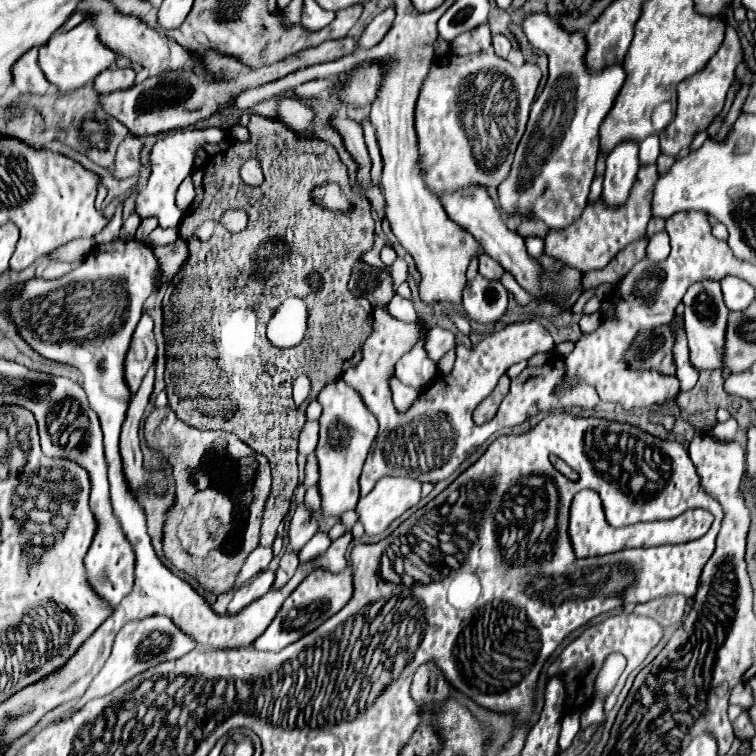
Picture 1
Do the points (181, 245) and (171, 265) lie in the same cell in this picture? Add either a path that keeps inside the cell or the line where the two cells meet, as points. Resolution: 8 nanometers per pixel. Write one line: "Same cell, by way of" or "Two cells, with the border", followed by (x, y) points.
Same cell, by way of (180, 256)

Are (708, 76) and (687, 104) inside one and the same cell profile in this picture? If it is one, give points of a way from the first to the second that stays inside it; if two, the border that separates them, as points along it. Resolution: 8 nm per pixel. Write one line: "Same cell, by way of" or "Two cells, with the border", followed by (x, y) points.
Same cell, by way of (690, 90)

